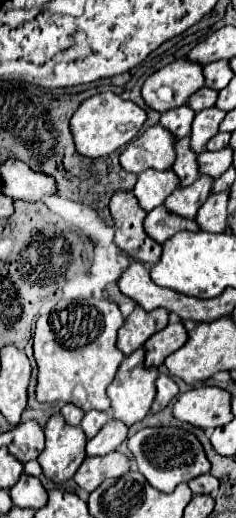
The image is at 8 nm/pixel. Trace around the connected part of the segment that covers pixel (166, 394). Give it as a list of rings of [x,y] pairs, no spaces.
[[[159,375],[155,381],[155,387],[157,387],[157,395],[155,395],[155,401],[151,405],[151,413],[159,413],[161,409],[165,409],[167,403],[173,397],[177,397],[177,393],[179,393],[175,381],[169,375]]]

